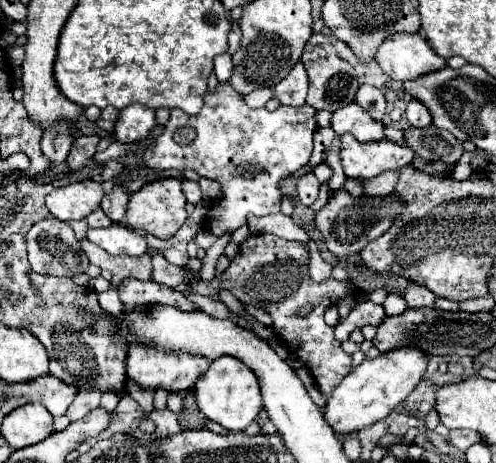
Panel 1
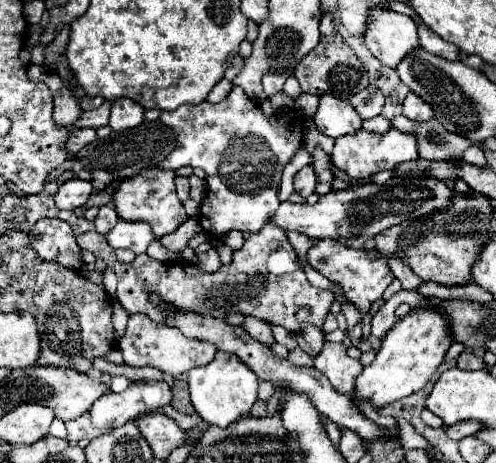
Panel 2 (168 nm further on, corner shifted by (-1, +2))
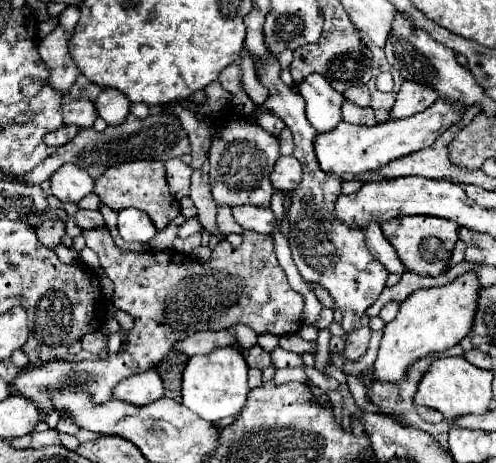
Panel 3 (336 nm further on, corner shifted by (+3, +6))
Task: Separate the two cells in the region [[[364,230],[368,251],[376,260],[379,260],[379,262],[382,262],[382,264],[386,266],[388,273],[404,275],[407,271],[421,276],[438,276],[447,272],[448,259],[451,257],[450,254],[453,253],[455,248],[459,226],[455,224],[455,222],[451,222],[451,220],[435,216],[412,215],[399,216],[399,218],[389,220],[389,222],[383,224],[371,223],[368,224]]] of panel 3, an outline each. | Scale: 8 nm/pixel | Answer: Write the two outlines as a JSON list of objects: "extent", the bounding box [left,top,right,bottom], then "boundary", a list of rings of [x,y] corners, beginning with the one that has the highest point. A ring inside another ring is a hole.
[{"extent":[381,216,458,276],"boundary":[[[399,216],[381,224],[386,240],[393,246],[407,272],[421,276],[438,276],[447,272],[448,259],[458,239],[458,224],[435,216]]]},{"extent":[365,223,407,275],"boundary":[[[380,223],[368,224],[365,228],[365,241],[368,251],[376,260],[382,262],[387,268],[388,273],[394,275],[404,275],[407,271],[404,264],[384,237]]]}]

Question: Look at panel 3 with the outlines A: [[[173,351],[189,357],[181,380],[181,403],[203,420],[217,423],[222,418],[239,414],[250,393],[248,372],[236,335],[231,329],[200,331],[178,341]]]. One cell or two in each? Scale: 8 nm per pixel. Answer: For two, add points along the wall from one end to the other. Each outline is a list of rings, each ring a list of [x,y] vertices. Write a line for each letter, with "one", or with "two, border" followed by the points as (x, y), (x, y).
A: two, border (236, 345), (216, 347), (208, 353), (189, 357)

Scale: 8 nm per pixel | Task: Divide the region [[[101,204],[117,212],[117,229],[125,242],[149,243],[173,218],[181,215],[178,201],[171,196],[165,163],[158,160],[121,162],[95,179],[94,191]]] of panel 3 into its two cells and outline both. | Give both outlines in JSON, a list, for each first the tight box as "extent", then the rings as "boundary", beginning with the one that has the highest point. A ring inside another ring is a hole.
[{"extent":[93,160,181,231],"boundary":[[[158,160],[121,162],[115,167],[107,168],[104,174],[95,179],[93,192],[99,196],[102,205],[105,204],[116,212],[131,207],[146,212],[158,231],[164,229],[173,218],[181,215],[178,201],[171,196],[166,181],[165,163]]]},{"extent":[117,207,159,243],"boundary":[[[131,207],[119,210],[117,214],[117,229],[125,242],[149,243],[159,232],[146,212]]]}]

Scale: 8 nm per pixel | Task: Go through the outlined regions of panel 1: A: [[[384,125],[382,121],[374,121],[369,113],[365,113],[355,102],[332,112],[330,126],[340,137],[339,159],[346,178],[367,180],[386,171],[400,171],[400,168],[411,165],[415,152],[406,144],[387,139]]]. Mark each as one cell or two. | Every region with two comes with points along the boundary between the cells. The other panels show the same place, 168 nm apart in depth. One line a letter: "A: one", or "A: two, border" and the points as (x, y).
A: two, border (340, 137), (347, 132), (360, 141), (373, 141), (384, 137)

